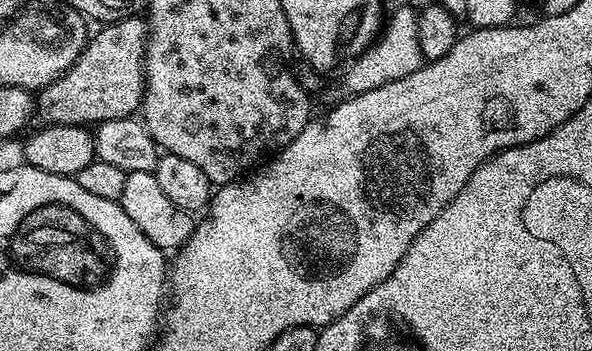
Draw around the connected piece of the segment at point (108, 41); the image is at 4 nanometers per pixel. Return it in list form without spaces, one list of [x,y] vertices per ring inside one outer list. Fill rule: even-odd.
[[[143,16],[121,17],[103,26],[101,33],[85,44],[80,57],[55,81],[38,93],[38,117],[44,125],[83,125],[95,127],[102,121],[133,116],[141,108],[144,99],[144,47],[148,43],[148,27]]]

